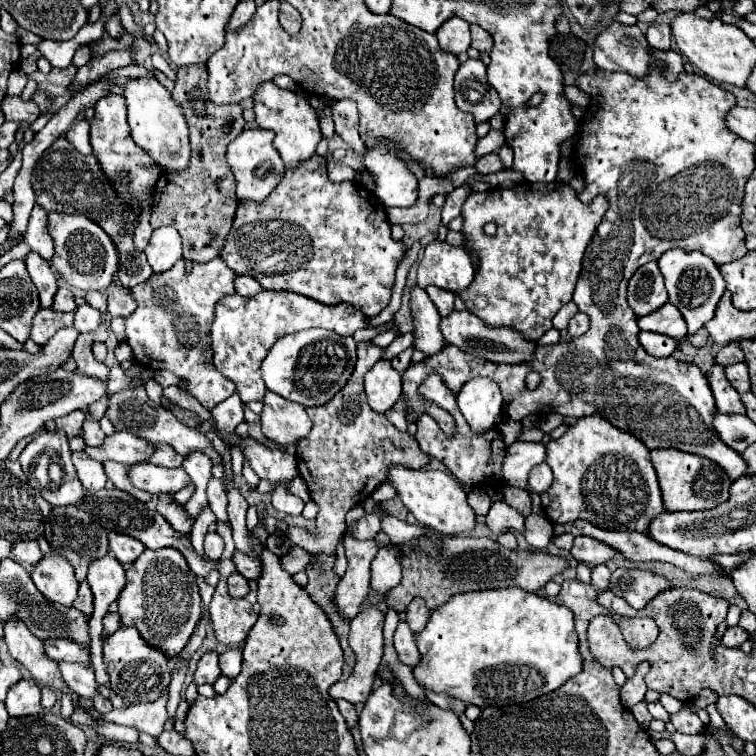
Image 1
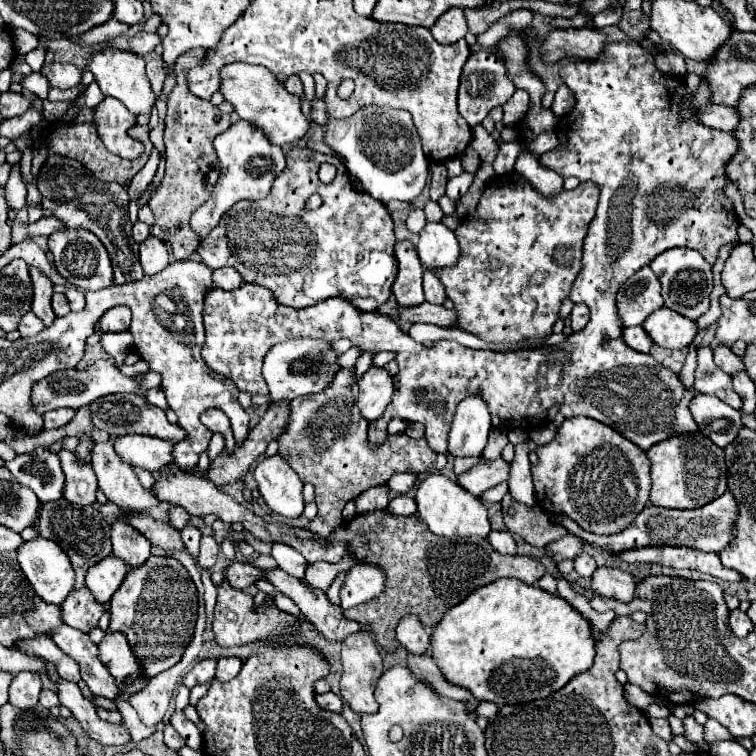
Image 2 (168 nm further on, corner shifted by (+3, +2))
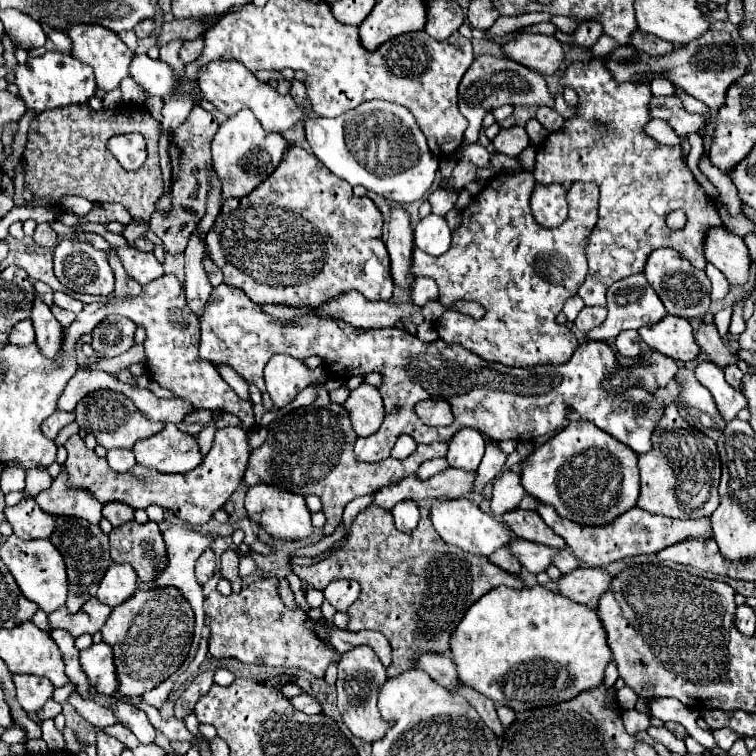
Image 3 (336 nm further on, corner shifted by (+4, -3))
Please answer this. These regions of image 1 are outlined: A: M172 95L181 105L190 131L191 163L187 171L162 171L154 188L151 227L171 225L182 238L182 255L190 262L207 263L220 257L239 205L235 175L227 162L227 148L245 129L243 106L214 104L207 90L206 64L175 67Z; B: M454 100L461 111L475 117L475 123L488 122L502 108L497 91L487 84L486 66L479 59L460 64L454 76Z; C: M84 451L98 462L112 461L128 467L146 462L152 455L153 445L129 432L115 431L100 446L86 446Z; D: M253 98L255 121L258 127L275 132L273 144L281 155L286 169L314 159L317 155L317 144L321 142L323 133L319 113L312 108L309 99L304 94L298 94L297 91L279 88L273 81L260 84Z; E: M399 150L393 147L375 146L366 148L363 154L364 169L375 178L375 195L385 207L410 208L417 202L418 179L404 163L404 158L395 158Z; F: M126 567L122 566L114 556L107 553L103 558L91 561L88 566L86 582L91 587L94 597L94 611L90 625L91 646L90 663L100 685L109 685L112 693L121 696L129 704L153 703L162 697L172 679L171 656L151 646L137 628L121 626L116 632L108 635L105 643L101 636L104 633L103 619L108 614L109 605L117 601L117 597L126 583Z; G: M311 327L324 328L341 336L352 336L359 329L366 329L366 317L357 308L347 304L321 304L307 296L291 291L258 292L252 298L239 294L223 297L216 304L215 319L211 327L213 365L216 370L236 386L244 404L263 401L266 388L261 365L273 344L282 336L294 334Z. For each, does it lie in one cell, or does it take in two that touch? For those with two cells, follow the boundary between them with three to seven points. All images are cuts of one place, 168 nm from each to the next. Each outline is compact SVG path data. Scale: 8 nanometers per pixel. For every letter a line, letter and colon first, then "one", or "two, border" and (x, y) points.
A: one
B: one
C: one
D: one
E: one
F: two, border (102, 643), (101, 658), (109, 678), (109, 685)
G: one

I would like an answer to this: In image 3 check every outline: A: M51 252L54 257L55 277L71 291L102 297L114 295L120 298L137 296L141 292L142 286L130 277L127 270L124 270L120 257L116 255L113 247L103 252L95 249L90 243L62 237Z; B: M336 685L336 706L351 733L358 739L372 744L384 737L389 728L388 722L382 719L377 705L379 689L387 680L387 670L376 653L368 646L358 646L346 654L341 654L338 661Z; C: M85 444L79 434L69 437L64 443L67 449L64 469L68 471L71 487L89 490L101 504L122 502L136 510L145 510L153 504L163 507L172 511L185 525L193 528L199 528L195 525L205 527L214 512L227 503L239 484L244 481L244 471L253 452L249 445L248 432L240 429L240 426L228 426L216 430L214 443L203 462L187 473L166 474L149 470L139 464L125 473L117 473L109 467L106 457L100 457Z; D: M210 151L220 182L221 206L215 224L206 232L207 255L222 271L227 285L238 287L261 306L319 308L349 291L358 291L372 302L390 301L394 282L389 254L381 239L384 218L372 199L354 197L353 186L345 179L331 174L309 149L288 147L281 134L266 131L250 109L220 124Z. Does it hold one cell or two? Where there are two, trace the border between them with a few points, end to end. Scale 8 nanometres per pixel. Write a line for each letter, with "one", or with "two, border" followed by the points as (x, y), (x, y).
A: two, border (106, 252), (106, 260), (114, 276), (113, 294)
B: one
C: one
D: two, border (288, 147), (283, 152), (277, 166), (249, 194), (240, 198), (227, 198), (221, 203)

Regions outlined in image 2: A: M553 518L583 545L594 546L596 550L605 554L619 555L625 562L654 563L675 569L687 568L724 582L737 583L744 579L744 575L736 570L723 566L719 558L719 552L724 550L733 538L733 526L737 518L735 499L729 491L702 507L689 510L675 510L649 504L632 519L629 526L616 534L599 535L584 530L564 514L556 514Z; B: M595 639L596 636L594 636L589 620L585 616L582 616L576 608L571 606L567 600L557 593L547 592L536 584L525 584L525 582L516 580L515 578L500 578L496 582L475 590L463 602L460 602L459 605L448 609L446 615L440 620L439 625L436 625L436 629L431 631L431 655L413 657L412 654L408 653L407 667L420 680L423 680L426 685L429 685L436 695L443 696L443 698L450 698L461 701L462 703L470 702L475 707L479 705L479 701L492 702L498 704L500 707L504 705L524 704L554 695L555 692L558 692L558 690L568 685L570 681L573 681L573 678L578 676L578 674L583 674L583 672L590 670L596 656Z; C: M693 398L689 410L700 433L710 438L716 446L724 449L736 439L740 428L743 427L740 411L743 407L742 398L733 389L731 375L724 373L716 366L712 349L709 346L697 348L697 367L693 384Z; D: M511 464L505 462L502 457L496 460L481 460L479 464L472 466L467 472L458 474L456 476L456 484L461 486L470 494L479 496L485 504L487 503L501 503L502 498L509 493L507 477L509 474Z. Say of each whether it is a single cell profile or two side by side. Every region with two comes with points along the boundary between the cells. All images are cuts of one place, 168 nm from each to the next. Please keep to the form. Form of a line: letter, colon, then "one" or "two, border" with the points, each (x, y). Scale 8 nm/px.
A: two, border (718, 553), (715, 551), (703, 551), (691, 546), (667, 544), (628, 549), (619, 555)
B: two, border (431, 655), (442, 673), (451, 682), (469, 689), (478, 701)
C: two, border (694, 392), (697, 390), (716, 395), (739, 411)
D: two, border (506, 483), (501, 482), (493, 485), (479, 496)

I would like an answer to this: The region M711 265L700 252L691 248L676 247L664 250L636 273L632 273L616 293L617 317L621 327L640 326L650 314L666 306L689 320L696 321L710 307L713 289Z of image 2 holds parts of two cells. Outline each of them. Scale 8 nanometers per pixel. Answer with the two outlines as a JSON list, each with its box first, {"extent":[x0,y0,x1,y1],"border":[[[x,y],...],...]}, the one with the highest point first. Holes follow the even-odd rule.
[{"extent":[649,247,713,321],"border":[[[685,247],[669,248],[656,256],[649,266],[661,284],[664,306],[692,321],[696,321],[708,311],[711,302],[710,294],[713,289],[713,274],[711,265],[704,261],[700,252]]]},{"extent":[616,266,663,328],"border":[[[650,266],[632,273],[616,293],[617,317],[623,328],[640,326],[663,306],[661,284]]]}]

